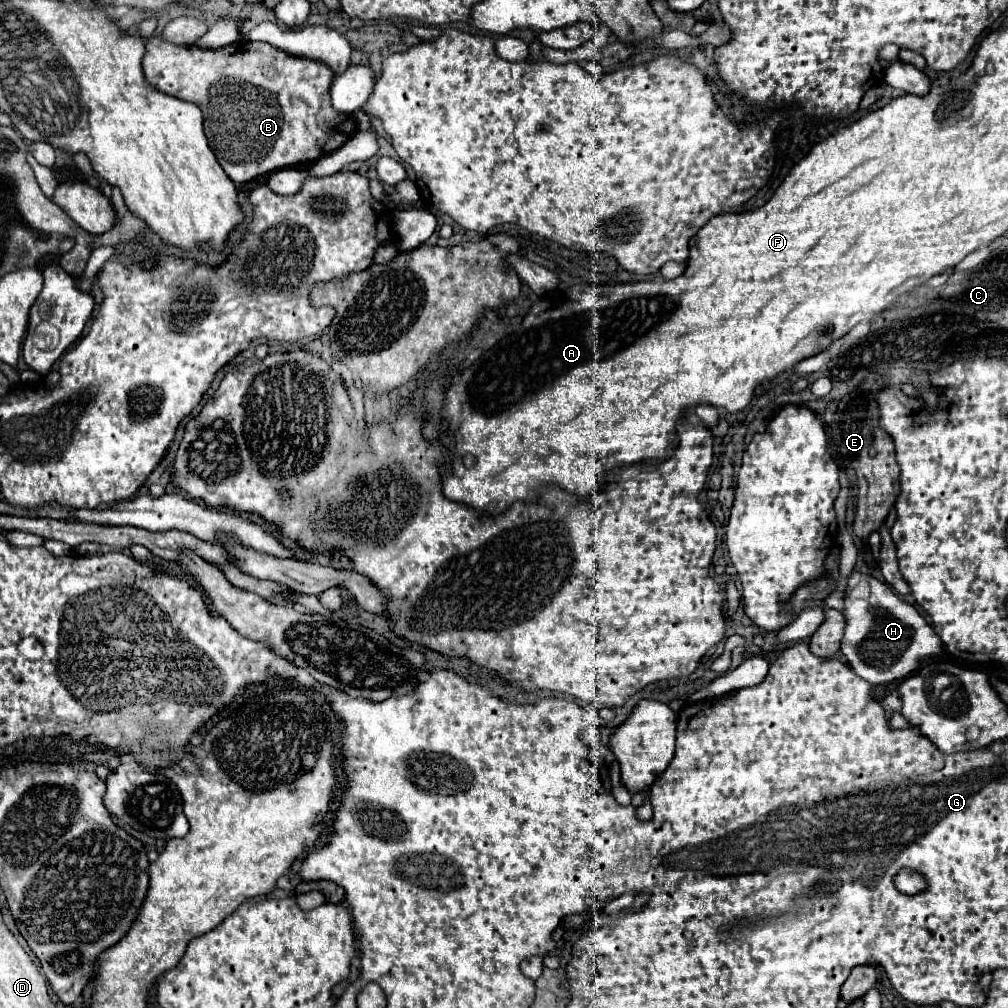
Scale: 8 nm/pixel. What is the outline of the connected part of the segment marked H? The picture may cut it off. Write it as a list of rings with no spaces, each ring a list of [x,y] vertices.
[[[852,572],[846,586],[846,630],[840,652],[854,672],[866,682],[890,684],[914,674],[926,656],[942,652],[942,640],[926,624],[914,606],[904,602],[884,582],[860,572]]]

